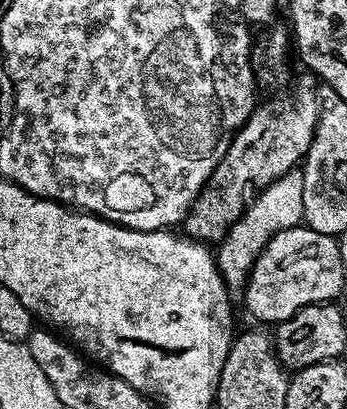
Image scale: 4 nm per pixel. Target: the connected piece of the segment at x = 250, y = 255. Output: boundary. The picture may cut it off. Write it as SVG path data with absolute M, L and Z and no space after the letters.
M293 171L282 175L271 185L266 186L255 201L245 209L244 214L233 223L230 231L219 242L214 256L216 266L224 277L224 284L229 290L240 291L248 283L248 272L254 267L254 263L260 257L269 239L274 233L281 233L284 229L297 228L304 220L304 208L302 207L302 179L303 172Z

